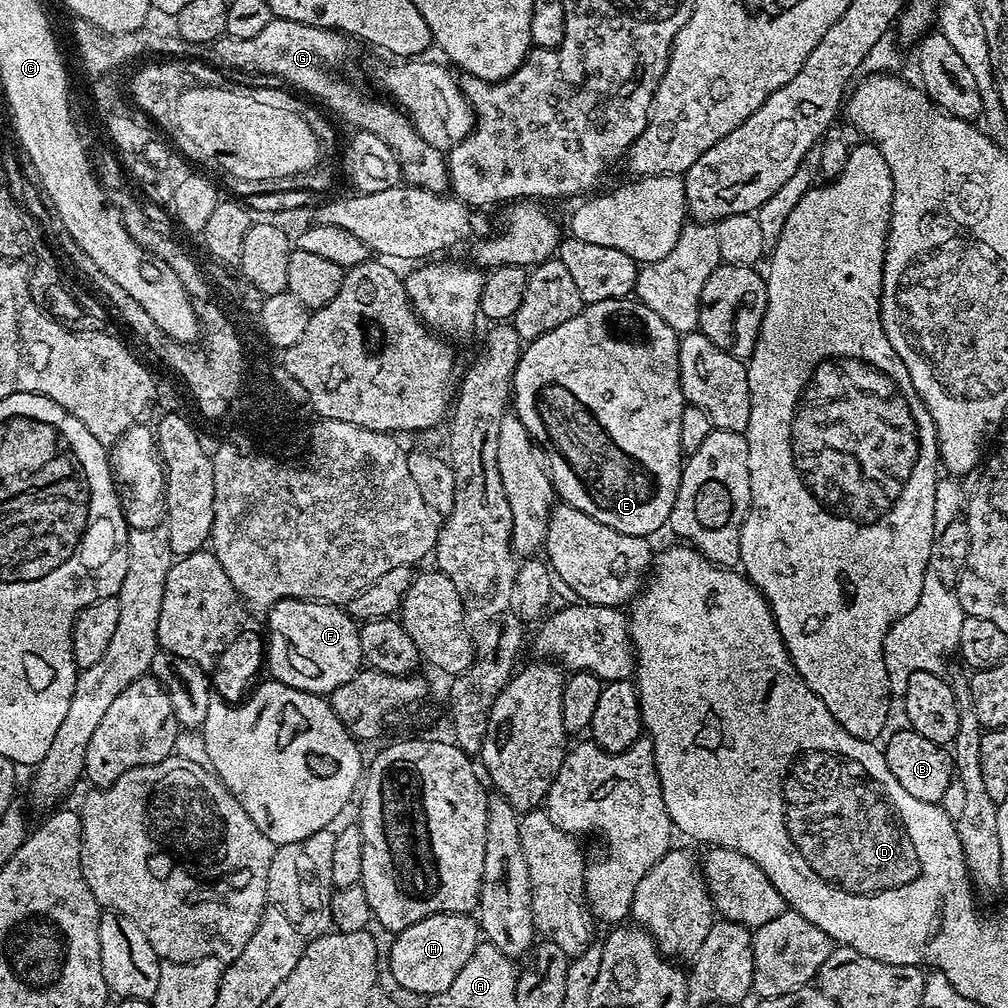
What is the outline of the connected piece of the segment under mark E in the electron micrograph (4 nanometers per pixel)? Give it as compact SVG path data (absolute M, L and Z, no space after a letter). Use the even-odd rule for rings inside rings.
M635 298L623 300L607 300L606 302L594 302L585 304L584 309L570 322L562 322L550 334L542 334L542 338L531 341L521 351L520 361L512 375L512 390L510 404L514 414L533 433L545 432L548 440L553 444L555 451L563 457L566 464L574 470L578 478L572 490L564 494L565 503L568 503L583 514L597 519L603 525L613 530L621 531L622 534L651 537L651 532L656 532L667 525L670 518L670 510L674 506L674 498L678 494L680 485L680 469L682 467L682 453L680 451L680 439L678 430L682 430L682 410L686 407L684 391L680 385L680 367L678 366L678 346L680 336L670 326L650 310L649 306L640 303Z

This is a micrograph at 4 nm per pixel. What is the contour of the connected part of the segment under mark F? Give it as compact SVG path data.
M283 600L267 609L266 616L268 616L268 624L266 620L266 668L272 671L269 672L271 679L282 682L294 690L313 692L316 696L327 697L334 690L338 690L338 686L342 686L342 682L350 682L350 678L354 678L354 674L361 671L360 630L357 621L353 620L343 607L334 604L319 604L317 600Z

